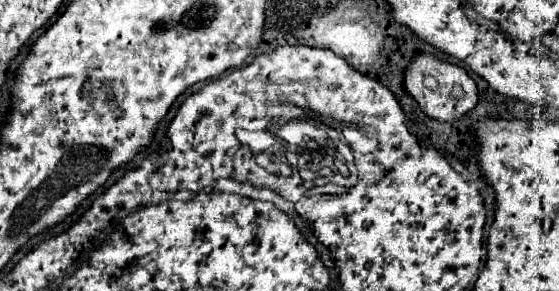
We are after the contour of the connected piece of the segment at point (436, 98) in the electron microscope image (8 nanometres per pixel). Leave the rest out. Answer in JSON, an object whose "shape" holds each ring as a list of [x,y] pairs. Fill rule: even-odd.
{"shape":[[[417,54],[411,62],[411,66],[405,72],[405,90],[419,102],[421,110],[439,122],[457,122],[461,116],[471,112],[479,102],[479,92],[475,82],[469,78],[469,74],[453,64],[439,62],[433,56]]]}

